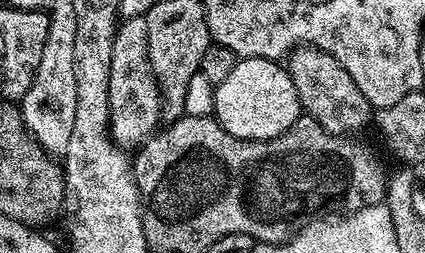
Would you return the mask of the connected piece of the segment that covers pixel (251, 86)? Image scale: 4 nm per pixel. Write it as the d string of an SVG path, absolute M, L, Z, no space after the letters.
M245 56L237 59L234 70L220 84L215 85L213 94L213 110L216 121L234 138L246 138L247 140L269 140L275 136L281 136L302 114L298 90L294 90L294 82L290 78L287 67L283 63L267 60L266 58L250 58Z

